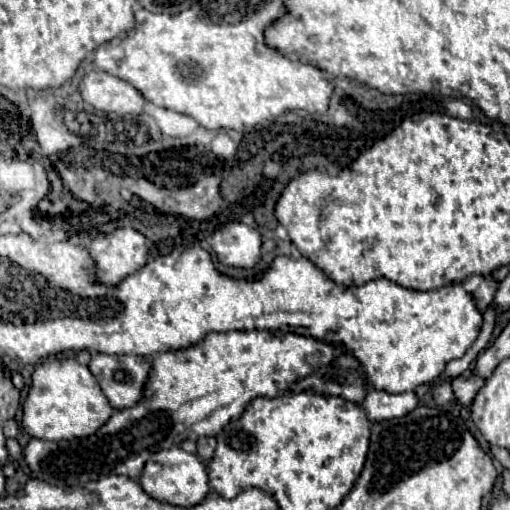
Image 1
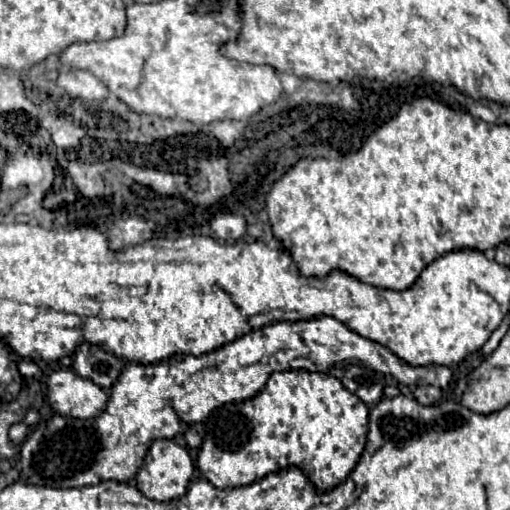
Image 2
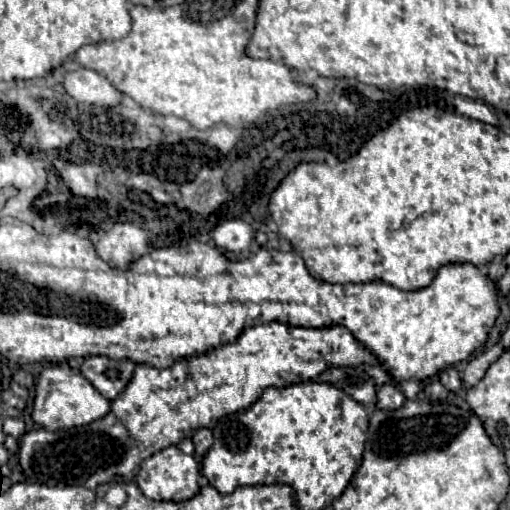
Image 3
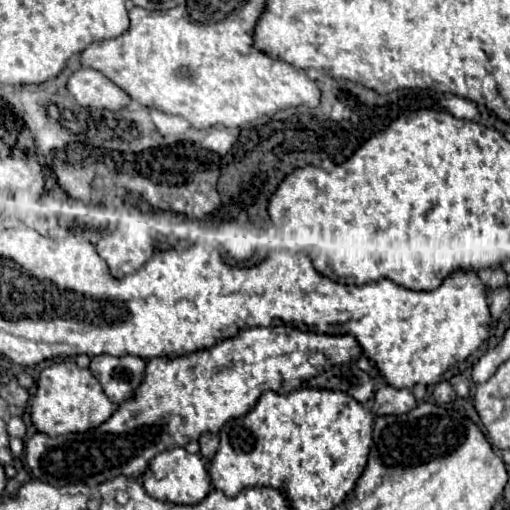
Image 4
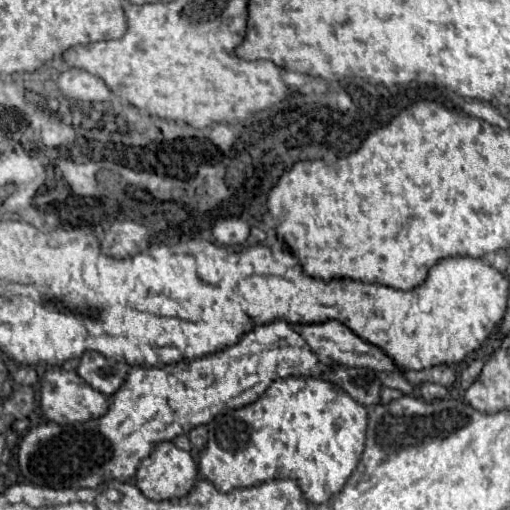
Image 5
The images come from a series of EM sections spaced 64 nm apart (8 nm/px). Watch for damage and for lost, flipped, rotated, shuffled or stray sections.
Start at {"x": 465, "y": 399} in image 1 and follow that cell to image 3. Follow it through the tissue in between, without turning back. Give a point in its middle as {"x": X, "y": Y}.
{"x": 450, "y": 379}

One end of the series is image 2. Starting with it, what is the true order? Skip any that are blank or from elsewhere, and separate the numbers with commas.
2, 5, 3, 4, 1

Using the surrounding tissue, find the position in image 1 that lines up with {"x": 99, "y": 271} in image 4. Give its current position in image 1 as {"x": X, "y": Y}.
{"x": 95, "y": 271}

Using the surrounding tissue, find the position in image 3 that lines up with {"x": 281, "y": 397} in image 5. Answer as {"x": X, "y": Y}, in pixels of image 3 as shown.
{"x": 281, "y": 397}

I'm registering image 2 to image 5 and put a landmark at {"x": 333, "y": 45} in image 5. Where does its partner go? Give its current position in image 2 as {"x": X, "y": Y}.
{"x": 335, "y": 47}

